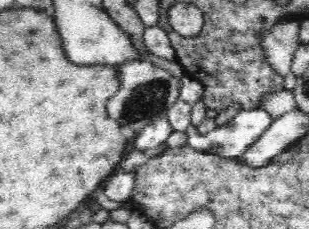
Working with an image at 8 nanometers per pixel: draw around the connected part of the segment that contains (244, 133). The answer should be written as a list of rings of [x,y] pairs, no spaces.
[[[242,110],[233,120],[220,127],[215,127],[207,134],[195,132],[195,128],[187,130],[187,145],[195,150],[219,156],[240,159],[249,144],[257,140],[273,122],[271,115],[265,110]]]

